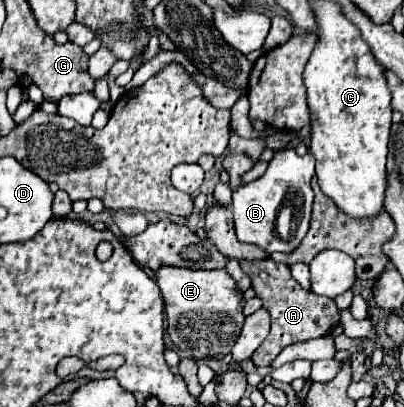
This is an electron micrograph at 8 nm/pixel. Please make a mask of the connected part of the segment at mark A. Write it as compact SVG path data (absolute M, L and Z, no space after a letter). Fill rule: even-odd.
M271 259L265 261L249 261L241 260L241 268L251 278L252 287L257 293L257 297L263 301L263 309L269 311L271 315L271 331L267 335L267 339L261 343L261 347L255 351L251 360L257 367L269 367L289 345L299 343L299 341L311 341L317 337L325 337L329 333L329 329L339 323L339 309L335 305L333 299L329 297L319 297L313 291L303 289L293 277L291 271L287 269L287 265L281 263L273 263Z

